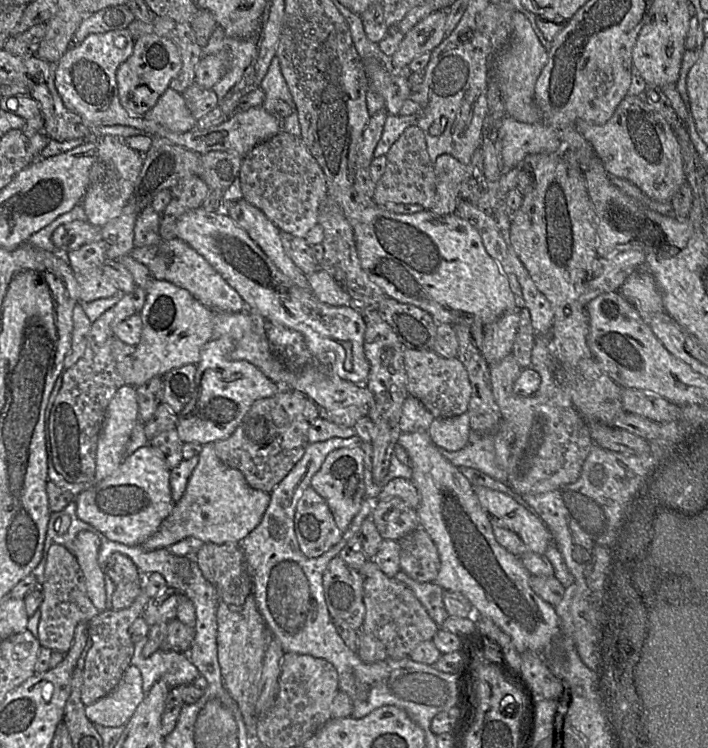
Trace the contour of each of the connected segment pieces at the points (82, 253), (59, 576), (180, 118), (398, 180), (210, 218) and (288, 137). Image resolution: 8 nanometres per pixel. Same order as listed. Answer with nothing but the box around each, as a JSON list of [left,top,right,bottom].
[[62,237,121,302],[27,544,100,654],[143,88,197,133],[373,126,436,209],[161,207,370,385],[238,131,327,238]]

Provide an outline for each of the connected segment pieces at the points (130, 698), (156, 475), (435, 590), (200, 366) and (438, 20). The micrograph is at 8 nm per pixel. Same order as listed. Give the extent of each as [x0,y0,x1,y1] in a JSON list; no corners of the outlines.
[[85,665,148,726],[76,444,175,546],[394,570,449,627],[177,335,292,445],[391,10,446,68]]

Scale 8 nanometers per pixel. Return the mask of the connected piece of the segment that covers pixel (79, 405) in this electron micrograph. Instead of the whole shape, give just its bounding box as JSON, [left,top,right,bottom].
[46,286,145,483]

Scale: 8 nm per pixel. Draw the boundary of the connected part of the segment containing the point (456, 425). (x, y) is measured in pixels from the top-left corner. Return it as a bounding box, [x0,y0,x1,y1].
[427,413,472,451]

